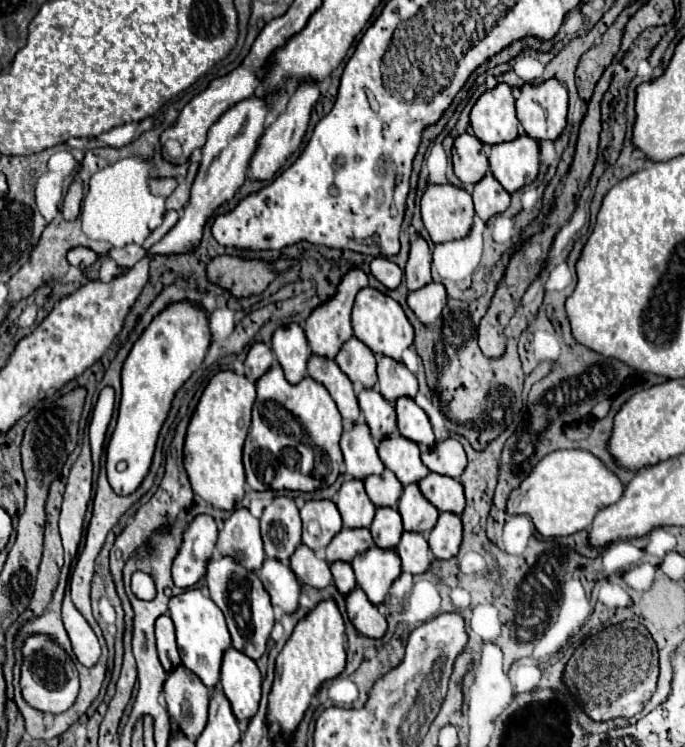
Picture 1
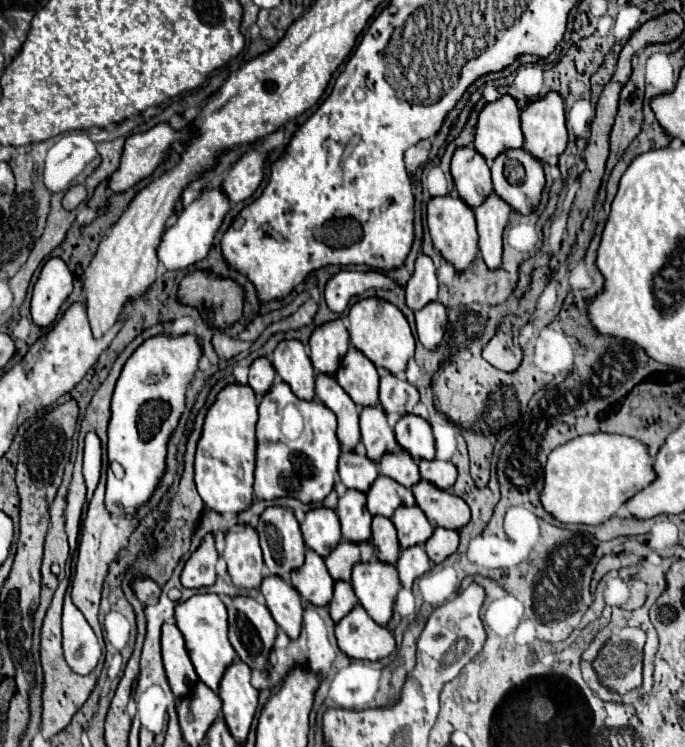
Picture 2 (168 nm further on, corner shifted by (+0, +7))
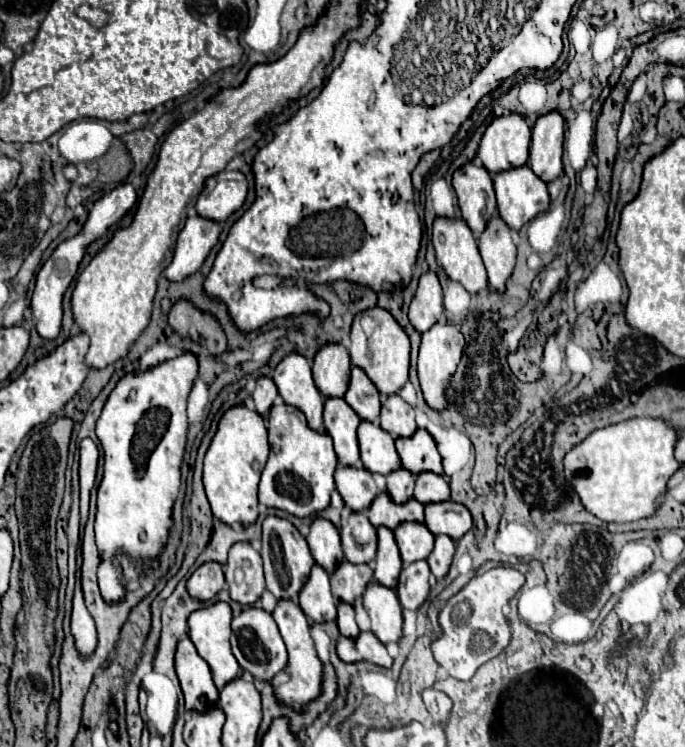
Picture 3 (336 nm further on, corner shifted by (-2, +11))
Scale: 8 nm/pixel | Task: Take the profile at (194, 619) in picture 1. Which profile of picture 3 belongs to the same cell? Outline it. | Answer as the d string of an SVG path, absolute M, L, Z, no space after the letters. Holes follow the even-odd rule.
M213 602L205 608L193 610L191 616L187 618L187 626L189 626L189 638L195 644L199 656L209 664L211 674L213 674L213 682L217 686L217 690L221 690L227 682L231 682L233 678L239 676L239 664L231 652L231 644L229 644L229 636L231 636L231 606L227 602Z

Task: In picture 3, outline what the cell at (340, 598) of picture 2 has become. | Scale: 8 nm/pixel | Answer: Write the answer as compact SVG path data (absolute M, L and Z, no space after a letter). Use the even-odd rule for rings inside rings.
M337 604L337 624L339 624L339 632L347 638L355 638L359 634L355 622L355 608L351 608L351 604Z

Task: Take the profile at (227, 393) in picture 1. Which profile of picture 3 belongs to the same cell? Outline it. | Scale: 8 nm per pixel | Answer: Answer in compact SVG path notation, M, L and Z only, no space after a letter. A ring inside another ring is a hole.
M245 404L231 406L219 420L217 432L207 448L203 466L203 484L213 514L225 522L253 524L257 520L257 484L261 470L267 462L269 444L265 420L257 410L249 410Z

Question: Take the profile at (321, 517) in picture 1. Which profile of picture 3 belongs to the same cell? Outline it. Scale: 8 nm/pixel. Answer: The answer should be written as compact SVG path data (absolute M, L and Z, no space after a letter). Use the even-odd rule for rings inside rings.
M315 518L311 522L307 544L317 564L321 564L327 572L333 572L335 566L343 560L341 540L337 526L327 518Z

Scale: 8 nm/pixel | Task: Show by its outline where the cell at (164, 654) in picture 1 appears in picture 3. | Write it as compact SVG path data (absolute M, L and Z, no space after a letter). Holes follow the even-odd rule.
M185 636L177 644L175 672L181 682L187 710L205 710L217 702L217 688L211 680L207 662L197 654L193 642Z

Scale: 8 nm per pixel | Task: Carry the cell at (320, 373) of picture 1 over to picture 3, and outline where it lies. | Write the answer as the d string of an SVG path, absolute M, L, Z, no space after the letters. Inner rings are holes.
M325 400L325 430L333 438L333 446L337 452L337 458L345 466L361 466L359 464L359 442L357 442L357 426L359 416L355 416L355 410L345 400Z

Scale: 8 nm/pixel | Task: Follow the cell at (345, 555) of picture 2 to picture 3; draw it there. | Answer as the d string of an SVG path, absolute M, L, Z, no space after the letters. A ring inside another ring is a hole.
M343 560L339 562L339 568L331 572L331 590L335 598L351 604L355 604L369 582L373 582L373 570L369 564L347 564L347 560Z

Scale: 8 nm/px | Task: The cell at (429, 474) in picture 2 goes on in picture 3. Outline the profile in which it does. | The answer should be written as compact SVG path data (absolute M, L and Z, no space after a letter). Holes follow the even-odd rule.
M421 472L417 476L417 484L415 484L415 494L413 496L421 504L449 500L449 482L445 480L445 476L435 476L435 472Z

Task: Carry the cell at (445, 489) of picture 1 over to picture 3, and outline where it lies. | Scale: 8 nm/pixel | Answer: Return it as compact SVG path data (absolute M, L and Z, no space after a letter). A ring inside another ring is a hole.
M445 500L443 504L425 504L425 524L435 536L447 534L455 542L473 526L469 510L453 500Z

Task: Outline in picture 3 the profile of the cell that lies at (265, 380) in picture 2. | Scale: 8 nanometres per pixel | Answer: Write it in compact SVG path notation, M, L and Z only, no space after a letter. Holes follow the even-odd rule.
M259 376L257 378L257 388L253 392L253 400L255 400L255 408L261 416L269 414L269 408L273 406L277 396L279 396L279 392L275 388L273 378L271 376Z

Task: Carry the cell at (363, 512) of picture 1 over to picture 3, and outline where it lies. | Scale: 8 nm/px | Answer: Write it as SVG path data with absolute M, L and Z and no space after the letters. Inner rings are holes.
M349 512L341 526L341 544L345 560L353 564L369 562L377 552L377 530L365 512Z

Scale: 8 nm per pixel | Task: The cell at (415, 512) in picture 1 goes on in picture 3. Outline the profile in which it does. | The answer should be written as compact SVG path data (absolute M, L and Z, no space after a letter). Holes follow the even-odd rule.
M403 522L393 530L393 534L395 534L397 546L399 546L403 564L423 560L433 550L435 536L431 536L431 532L427 532L425 524Z

